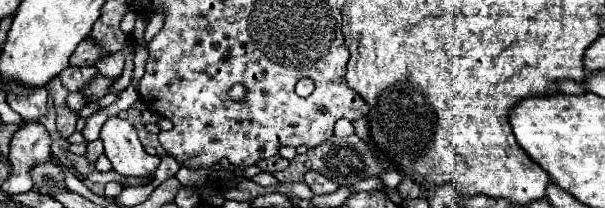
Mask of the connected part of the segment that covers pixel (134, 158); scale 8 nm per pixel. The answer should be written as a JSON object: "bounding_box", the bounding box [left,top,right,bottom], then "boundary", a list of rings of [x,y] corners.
{"bounding_box":[100,117,162,177],"boundary":[[[108,117],[102,125],[100,139],[104,143],[104,155],[110,159],[114,171],[120,175],[146,177],[148,173],[154,173],[162,161],[160,155],[150,157],[144,151],[136,129],[128,119]]]}

